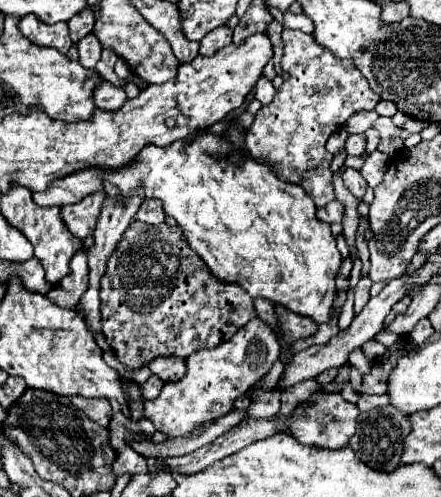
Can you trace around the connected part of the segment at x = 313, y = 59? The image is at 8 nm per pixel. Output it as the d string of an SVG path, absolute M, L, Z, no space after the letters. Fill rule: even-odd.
M284 29L282 31L282 41L284 41L284 59L282 59L282 69L290 75L284 79L280 89L276 89L276 97L270 105L262 105L260 111L254 117L252 127L246 131L246 147L248 153L264 163L270 163L272 167L278 167L278 175L286 181L292 181L296 185L302 185L310 197L314 199L316 207L324 207L328 201L334 199L334 187L332 187L332 153L326 151L326 141L328 137L336 131L342 129L348 117L352 117L358 111L372 111L376 103L380 101L380 95L376 95L360 69L352 61L342 61L336 59L326 47L318 45L312 35L306 35L302 31L294 29Z

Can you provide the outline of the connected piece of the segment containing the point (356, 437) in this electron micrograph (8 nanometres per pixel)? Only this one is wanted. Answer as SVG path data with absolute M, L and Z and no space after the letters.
M394 405L376 407L358 415L356 433L350 439L350 447L368 467L378 471L394 471L402 465L400 455L404 451L404 439L408 433L410 433L410 415L398 411Z

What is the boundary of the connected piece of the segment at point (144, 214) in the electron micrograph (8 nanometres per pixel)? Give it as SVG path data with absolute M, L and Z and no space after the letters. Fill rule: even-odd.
M150 199L150 201L144 201L140 205L140 209L136 213L136 219L144 221L144 223L150 223L150 225L160 225L160 223L166 221L166 215L164 215L160 203L156 203L156 199L154 201Z

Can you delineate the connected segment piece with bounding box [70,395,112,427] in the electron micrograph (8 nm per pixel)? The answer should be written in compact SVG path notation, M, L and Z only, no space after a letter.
M72 395L70 401L76 403L76 407L80 411L84 411L92 421L100 423L102 427L108 427L110 417L112 417L112 407L110 407L108 399L88 399L82 395Z

